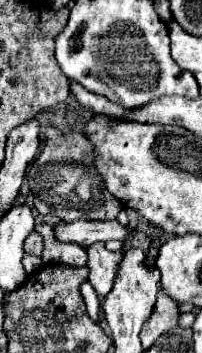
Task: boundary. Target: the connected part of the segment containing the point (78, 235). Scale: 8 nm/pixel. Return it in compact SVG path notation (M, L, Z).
M116 219L112 221L74 221L74 223L58 223L56 227L56 237L60 241L74 241L82 247L88 247L96 241L120 241L120 243L128 243L134 237L134 229L130 227L122 227Z

